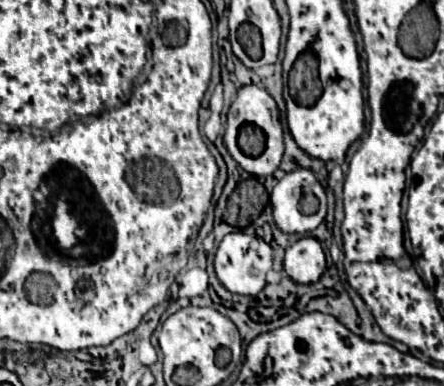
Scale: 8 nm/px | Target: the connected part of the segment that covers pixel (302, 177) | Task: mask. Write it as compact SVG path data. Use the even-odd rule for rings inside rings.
M297 169L297 171L287 173L275 185L275 189L271 191L271 207L273 207L273 219L283 233L305 235L309 231L315 231L327 215L325 189L321 187L317 177L309 169ZM313 199L317 199L317 201L313 201Z

